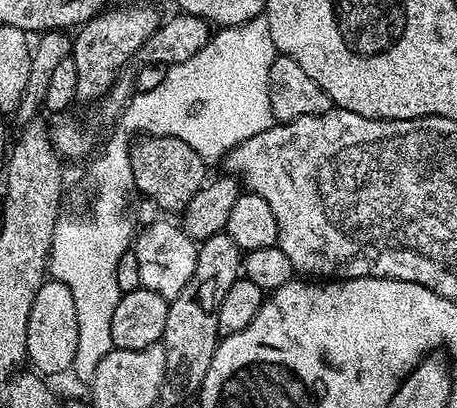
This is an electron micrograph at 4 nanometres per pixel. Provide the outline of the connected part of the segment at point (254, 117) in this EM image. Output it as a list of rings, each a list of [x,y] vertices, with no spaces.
[[[264,17],[252,18],[242,26],[218,29],[215,40],[210,40],[206,46],[199,48],[199,52],[195,52],[191,60],[183,60],[183,64],[168,67],[163,76],[163,84],[134,93],[129,105],[122,110],[121,117],[116,119],[117,131],[110,136],[105,151],[101,155],[98,153],[88,163],[89,186],[93,189],[93,195],[89,198],[89,211],[86,214],[77,214],[74,218],[58,218],[48,268],[52,281],[67,284],[75,300],[75,316],[79,319],[79,348],[75,352],[71,370],[72,373],[77,373],[79,381],[92,383],[95,368],[99,368],[103,356],[107,356],[115,348],[111,340],[111,319],[115,316],[115,304],[119,304],[122,296],[119,283],[115,280],[115,268],[119,264],[119,256],[131,249],[135,237],[135,225],[133,226],[132,220],[125,215],[125,197],[128,196],[129,190],[131,191],[129,147],[135,136],[154,134],[178,138],[183,140],[183,144],[191,144],[191,148],[199,152],[206,164],[220,163],[229,151],[243,144],[243,140],[251,140],[251,136],[255,136],[258,130],[274,125],[275,119],[269,99],[269,77],[271,64],[278,57],[275,44],[271,40],[271,28],[265,23]]]

